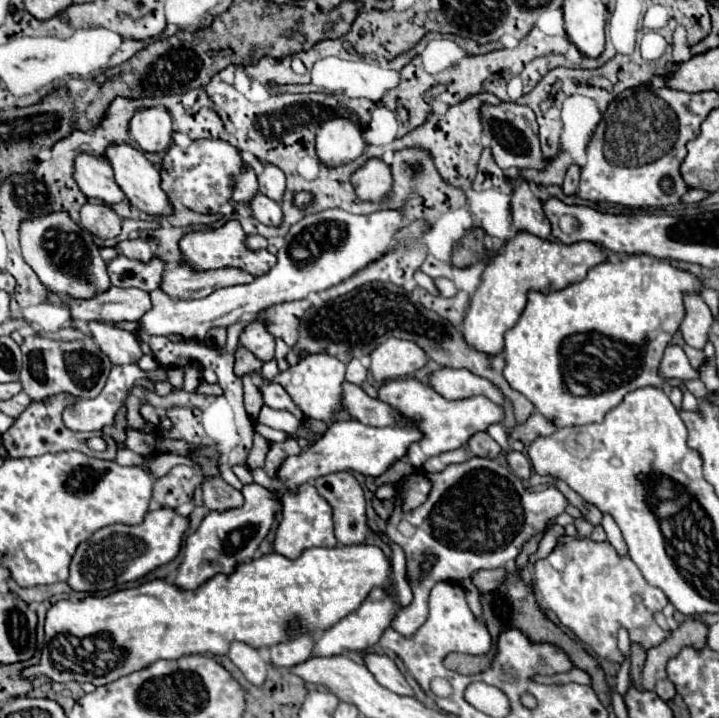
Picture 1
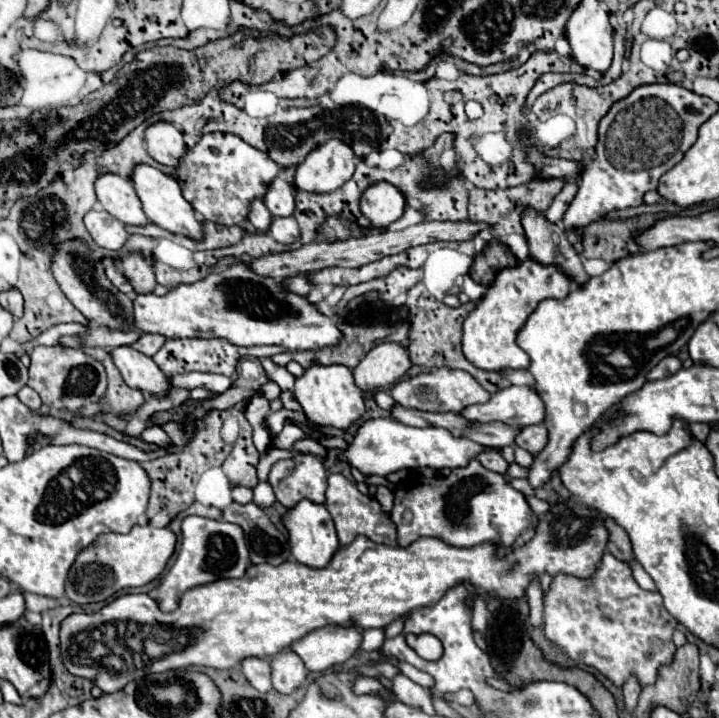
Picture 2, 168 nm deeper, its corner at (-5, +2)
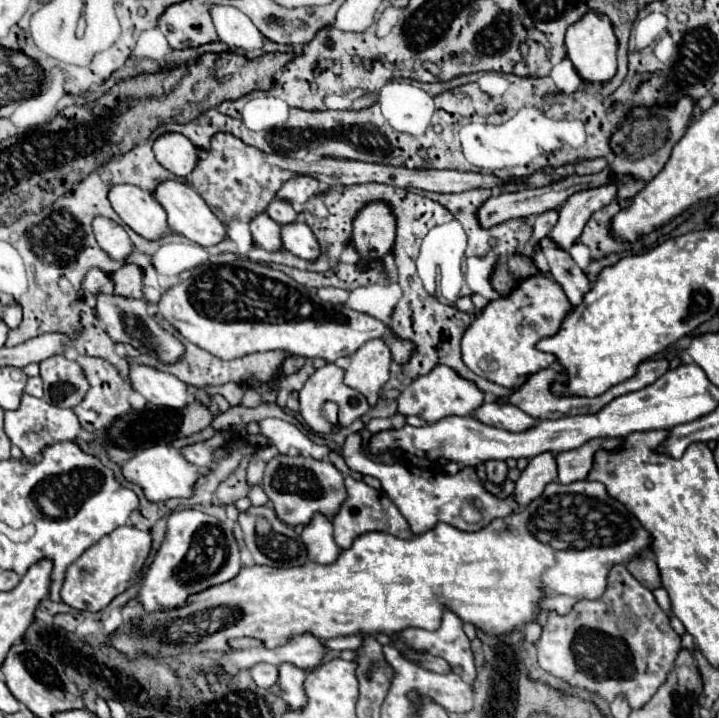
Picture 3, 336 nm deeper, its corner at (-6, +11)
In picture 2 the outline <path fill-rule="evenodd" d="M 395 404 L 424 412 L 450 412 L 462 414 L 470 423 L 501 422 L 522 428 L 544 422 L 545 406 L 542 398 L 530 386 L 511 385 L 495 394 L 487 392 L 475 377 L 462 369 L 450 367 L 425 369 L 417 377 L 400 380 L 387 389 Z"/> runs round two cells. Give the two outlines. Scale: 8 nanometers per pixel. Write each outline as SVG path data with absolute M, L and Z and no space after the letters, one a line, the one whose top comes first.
M450 367L425 369L417 377L402 379L387 390L390 397L395 400L395 404L403 405L404 408L455 414L460 414L468 405L485 403L492 395L470 373L462 369L450 369Z
M511 385L492 394L485 403L468 405L461 414L470 423L499 421L522 428L544 422L545 406L531 386Z

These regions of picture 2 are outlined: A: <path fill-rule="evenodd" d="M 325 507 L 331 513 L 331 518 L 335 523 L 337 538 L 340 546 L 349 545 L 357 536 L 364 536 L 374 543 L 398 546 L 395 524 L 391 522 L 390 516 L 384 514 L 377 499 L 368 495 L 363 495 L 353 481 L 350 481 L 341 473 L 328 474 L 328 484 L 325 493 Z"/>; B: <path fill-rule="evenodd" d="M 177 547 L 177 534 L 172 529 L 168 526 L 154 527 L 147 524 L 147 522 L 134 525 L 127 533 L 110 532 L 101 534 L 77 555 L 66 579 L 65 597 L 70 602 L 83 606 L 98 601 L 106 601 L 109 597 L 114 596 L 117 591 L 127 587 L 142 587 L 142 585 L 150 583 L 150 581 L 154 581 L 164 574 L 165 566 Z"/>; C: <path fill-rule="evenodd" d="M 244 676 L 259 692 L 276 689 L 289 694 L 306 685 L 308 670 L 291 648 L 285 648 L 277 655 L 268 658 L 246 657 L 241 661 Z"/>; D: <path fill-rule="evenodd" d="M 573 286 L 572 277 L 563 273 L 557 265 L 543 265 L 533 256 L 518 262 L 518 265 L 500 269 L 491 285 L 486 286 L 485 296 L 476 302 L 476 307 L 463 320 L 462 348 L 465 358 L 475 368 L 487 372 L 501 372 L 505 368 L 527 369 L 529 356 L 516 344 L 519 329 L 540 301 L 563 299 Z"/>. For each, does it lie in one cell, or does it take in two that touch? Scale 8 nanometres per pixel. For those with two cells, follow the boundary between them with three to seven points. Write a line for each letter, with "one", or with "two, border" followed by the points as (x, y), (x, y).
A: one
B: one
C: two, border (269, 659), (271, 684), (274, 687)
D: one

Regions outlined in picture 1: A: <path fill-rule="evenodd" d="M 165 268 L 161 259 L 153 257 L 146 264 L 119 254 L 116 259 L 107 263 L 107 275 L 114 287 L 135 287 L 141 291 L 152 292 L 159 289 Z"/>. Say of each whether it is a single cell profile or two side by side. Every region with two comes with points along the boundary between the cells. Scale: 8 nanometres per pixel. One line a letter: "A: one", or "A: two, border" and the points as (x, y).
A: one

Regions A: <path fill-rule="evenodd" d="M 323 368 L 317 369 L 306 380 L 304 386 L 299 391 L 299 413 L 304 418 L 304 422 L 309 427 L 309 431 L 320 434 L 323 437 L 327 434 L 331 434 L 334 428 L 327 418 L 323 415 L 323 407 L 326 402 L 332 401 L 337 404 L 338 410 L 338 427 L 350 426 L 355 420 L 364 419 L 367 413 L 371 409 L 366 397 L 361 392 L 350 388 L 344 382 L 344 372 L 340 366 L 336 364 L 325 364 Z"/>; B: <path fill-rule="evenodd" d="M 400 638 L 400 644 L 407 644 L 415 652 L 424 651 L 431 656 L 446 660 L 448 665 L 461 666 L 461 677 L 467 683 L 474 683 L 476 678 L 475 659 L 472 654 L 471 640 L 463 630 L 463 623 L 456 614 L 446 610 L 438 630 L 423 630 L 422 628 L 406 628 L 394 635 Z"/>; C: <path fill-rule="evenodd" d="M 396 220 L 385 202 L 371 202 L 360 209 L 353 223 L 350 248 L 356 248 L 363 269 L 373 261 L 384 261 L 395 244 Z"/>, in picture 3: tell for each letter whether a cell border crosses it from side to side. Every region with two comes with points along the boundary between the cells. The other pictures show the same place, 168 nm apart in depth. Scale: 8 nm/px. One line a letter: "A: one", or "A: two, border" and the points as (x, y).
A: one
B: one
C: one

